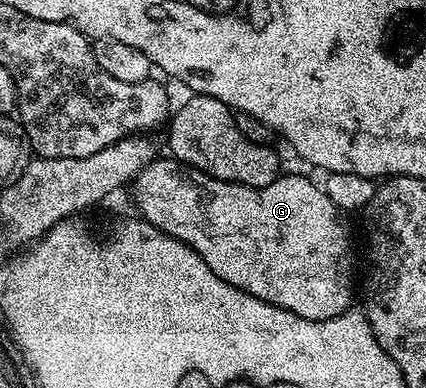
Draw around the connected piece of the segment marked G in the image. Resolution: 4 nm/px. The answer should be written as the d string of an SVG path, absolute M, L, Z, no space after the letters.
M156 158L133 181L142 222L152 223L159 231L188 243L221 281L229 281L229 285L261 301L297 313L297 317L325 321L352 306L351 235L339 208L329 201L326 190L320 184L318 187L314 178L280 174L268 187L246 187L214 179L186 163L166 158Z

